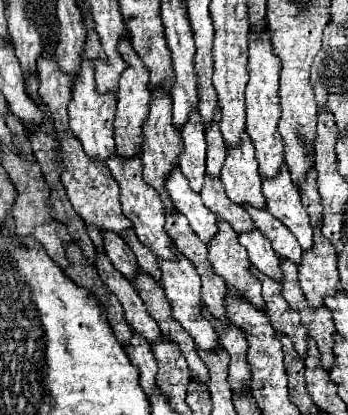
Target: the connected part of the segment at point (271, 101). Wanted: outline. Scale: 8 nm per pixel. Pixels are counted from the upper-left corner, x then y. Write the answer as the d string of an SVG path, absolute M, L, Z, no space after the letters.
M267 27L263 31L249 33L247 73L249 73L249 83L245 89L247 133L255 145L261 177L275 177L285 159L283 159L283 141L277 131L277 123L279 123L279 115L281 115L281 109L279 109L279 57L273 53L273 45L271 45Z

